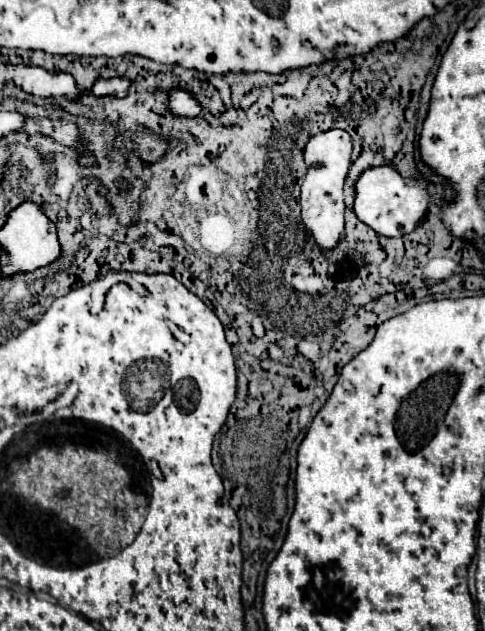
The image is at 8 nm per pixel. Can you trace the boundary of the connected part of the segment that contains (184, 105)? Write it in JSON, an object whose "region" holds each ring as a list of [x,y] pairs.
{"region":[[[177,88],[171,92],[171,98],[169,98],[169,110],[175,114],[175,116],[197,116],[201,112],[201,106],[199,102],[183,88]]]}

